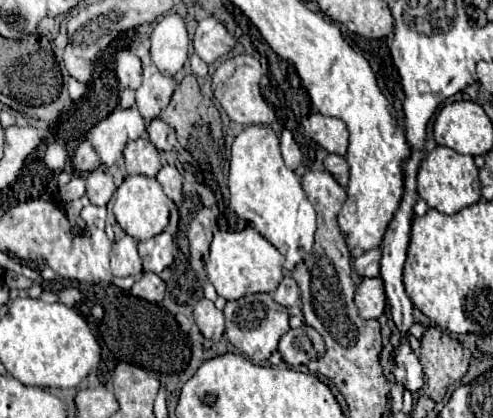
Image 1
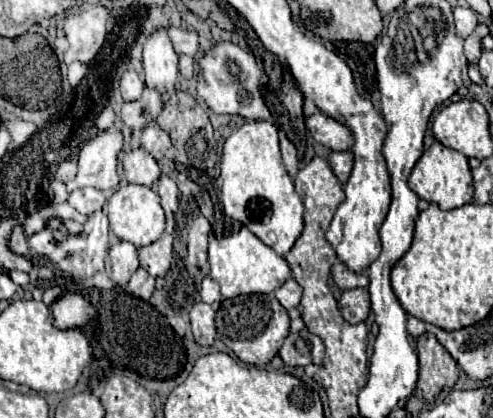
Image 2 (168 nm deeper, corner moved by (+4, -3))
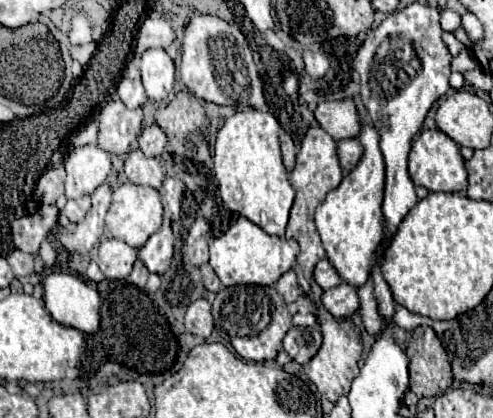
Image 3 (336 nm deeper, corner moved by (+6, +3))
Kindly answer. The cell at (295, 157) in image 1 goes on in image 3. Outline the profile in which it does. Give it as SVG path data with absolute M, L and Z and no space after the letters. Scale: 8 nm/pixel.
M282 128L279 130L279 140L281 140L281 152L283 152L285 168L293 170L293 166L295 166L295 144L293 144L290 134Z

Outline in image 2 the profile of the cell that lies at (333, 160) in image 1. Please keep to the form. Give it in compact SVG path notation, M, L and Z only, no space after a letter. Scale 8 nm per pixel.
M331 152L331 156L327 158L333 174L337 176L337 180L341 184L347 182L349 174L351 174L351 168L353 168L353 156L351 152Z

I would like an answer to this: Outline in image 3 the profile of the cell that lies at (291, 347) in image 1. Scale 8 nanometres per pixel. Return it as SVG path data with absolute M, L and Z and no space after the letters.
M293 326L287 332L287 336L283 338L283 348L287 350L287 354L293 360L297 360L299 364L305 364L321 348L321 332L319 332L319 328Z

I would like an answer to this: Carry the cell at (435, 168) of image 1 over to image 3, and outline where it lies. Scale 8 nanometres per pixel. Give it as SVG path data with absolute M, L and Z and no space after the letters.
M423 130L413 140L409 152L409 176L415 186L425 186L431 192L461 192L467 186L467 170L459 146L441 130Z

